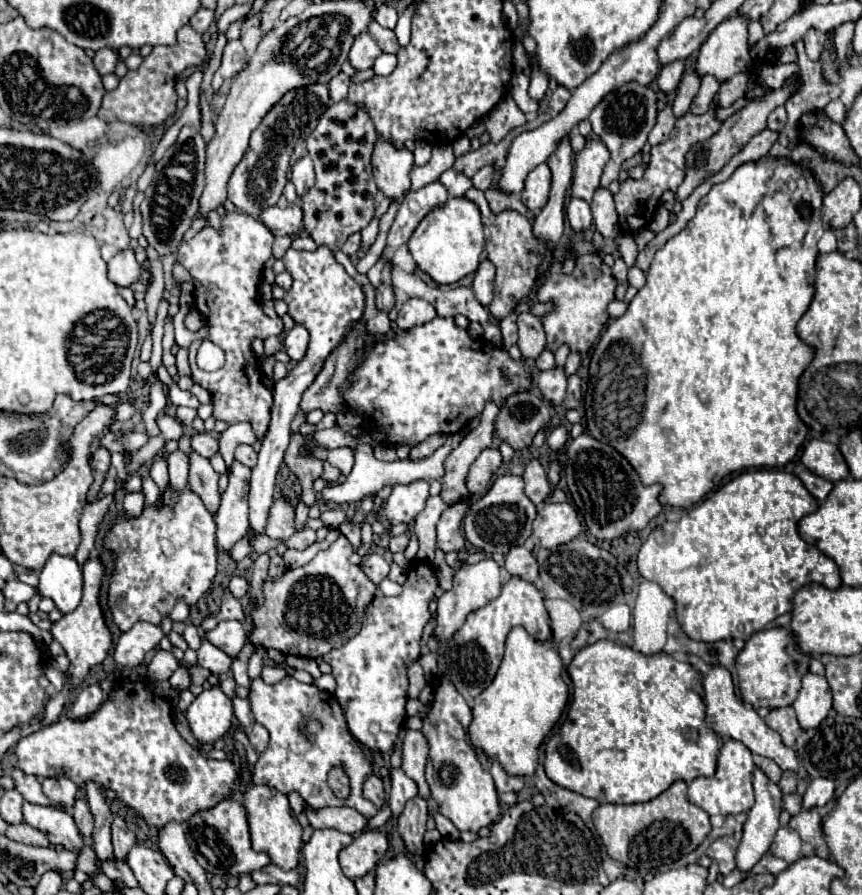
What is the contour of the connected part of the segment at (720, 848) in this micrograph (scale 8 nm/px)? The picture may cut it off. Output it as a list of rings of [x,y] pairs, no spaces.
[[[722,836],[710,844],[710,850],[706,850],[706,856],[718,862],[720,874],[730,874],[736,868],[736,848],[738,848],[738,842],[732,836]]]

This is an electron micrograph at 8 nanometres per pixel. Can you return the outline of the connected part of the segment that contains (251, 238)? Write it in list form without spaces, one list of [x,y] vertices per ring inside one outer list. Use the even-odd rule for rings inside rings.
[[[226,212],[222,216],[222,230],[204,226],[192,240],[182,242],[176,252],[178,262],[192,276],[194,304],[206,320],[208,340],[220,346],[226,354],[226,364],[220,370],[204,372],[196,366],[196,350],[200,348],[200,338],[194,340],[188,348],[192,380],[210,392],[214,420],[224,420],[226,424],[248,422],[260,440],[266,436],[270,424],[272,390],[262,384],[260,362],[252,354],[252,340],[264,340],[284,330],[282,318],[266,316],[258,302],[262,268],[264,262],[272,256],[272,242],[274,234],[260,220],[242,212]],[[248,374],[256,374],[256,384],[250,382]]]

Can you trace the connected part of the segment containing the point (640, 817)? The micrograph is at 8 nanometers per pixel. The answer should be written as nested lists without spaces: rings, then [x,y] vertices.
[[[682,780],[644,804],[600,804],[592,818],[610,858],[640,870],[654,870],[690,854],[712,830],[708,814],[688,800],[688,786]]]

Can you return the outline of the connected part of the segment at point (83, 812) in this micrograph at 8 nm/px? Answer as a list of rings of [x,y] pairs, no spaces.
[[[76,800],[74,808],[72,808],[72,818],[74,818],[80,834],[84,838],[90,838],[92,836],[92,828],[94,828],[94,818],[92,818],[92,814],[88,810],[86,800]]]

